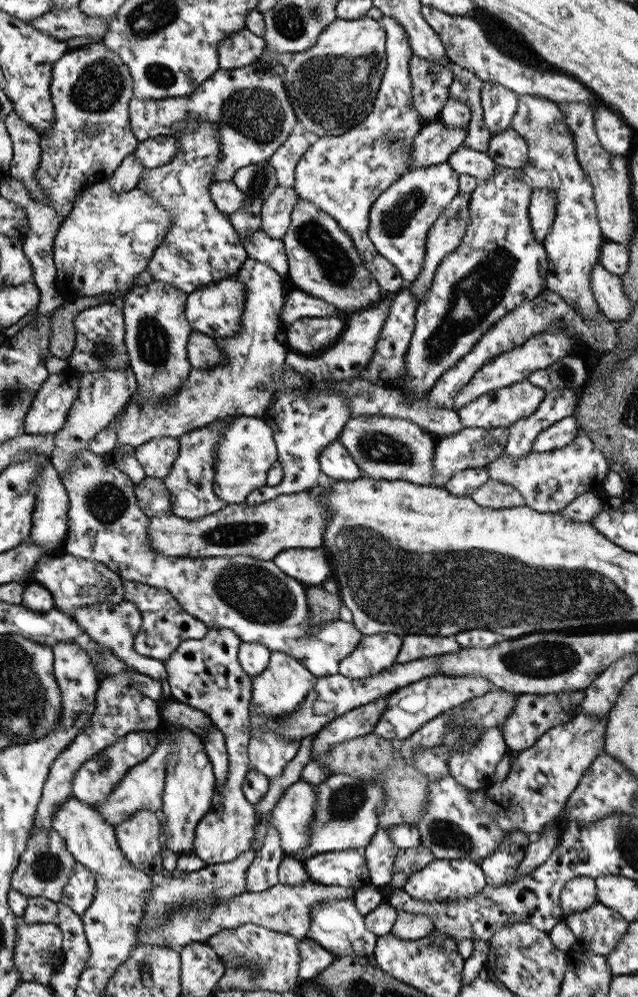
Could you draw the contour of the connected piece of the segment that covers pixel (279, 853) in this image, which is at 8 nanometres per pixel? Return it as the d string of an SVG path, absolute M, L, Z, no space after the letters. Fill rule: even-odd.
M268 814L266 836L263 838L262 848L256 852L256 858L254 858L253 865L250 866L247 871L247 890L254 892L262 892L279 882L278 869L280 867L280 862L282 862L286 856L280 846L280 833L277 831L277 828L274 828L270 819L270 814Z

